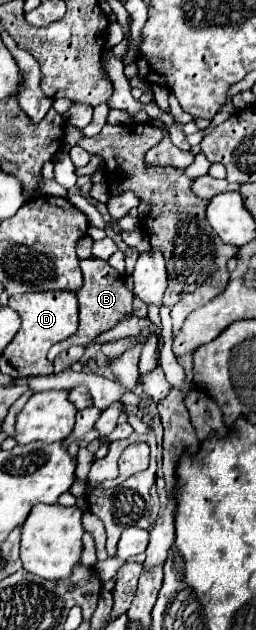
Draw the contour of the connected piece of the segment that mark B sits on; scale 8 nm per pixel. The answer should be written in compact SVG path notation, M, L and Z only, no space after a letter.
M85 259L85 261L81 261L81 271L83 271L83 287L77 293L79 295L79 329L77 329L75 335L67 337L65 341L55 343L49 349L50 362L53 362L61 351L65 351L65 349L69 349L73 345L87 345L101 331L111 329L123 315L131 313L133 293L125 287L123 275L119 275L107 261L101 261L101 259Z

